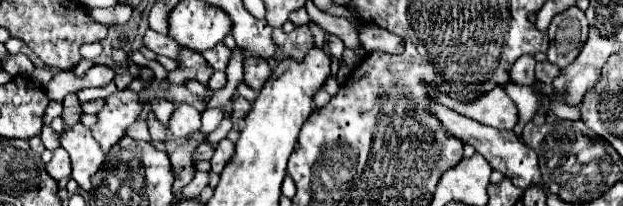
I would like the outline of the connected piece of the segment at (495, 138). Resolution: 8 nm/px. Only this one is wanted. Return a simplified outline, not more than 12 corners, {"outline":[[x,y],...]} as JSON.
{"outline":[[430,101],[450,135],[516,187],[542,185],[536,153],[498,131]]}

